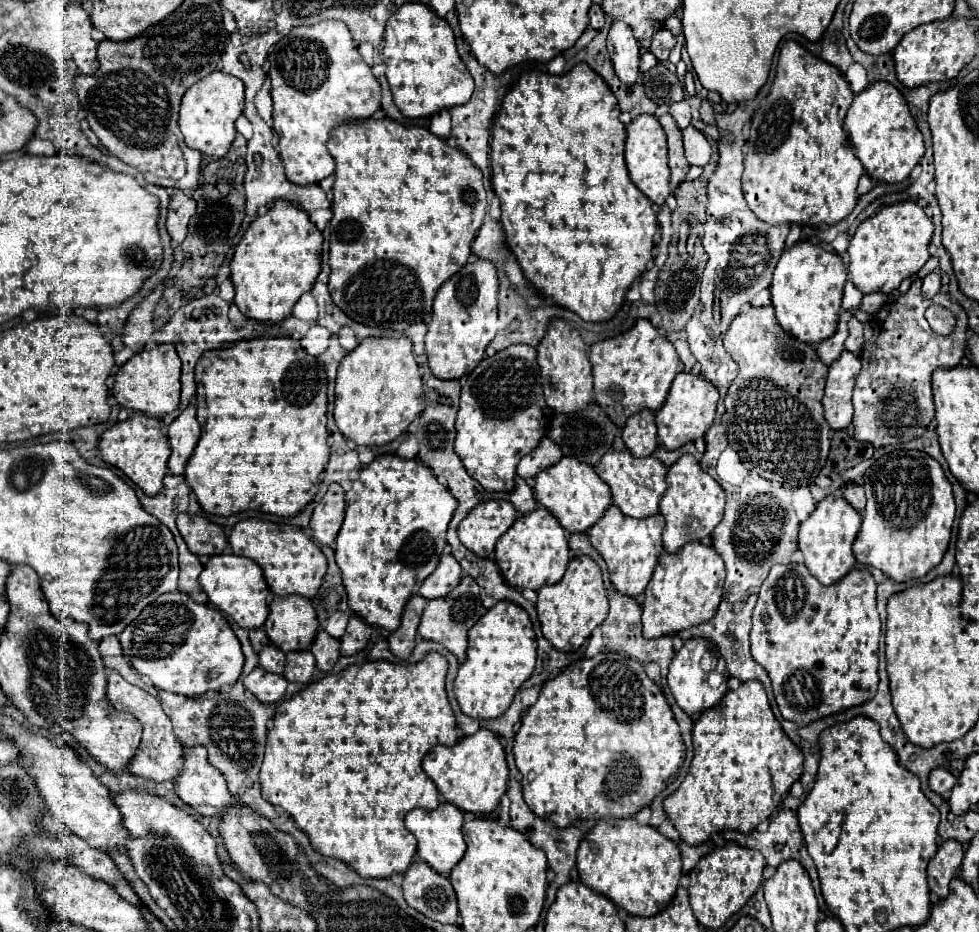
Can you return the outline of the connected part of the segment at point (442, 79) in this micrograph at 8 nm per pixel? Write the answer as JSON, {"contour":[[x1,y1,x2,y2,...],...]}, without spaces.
{"contour":[[421,2,403,4,387,22,381,58,393,102,407,118,429,118,441,110,467,104,473,94,473,78,457,54,451,26]]}

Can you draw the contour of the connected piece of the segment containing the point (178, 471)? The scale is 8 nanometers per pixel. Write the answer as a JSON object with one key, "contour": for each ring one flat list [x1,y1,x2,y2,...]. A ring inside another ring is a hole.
{"contour":[[189,404,179,418,175,418,169,426,169,446,171,446,171,458,169,458,169,472,175,476,185,474,187,460,191,458,197,442,201,438,201,426,197,422,195,406]]}

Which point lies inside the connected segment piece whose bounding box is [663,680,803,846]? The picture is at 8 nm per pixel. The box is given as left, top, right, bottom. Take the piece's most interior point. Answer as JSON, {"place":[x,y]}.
{"place":[743,764]}

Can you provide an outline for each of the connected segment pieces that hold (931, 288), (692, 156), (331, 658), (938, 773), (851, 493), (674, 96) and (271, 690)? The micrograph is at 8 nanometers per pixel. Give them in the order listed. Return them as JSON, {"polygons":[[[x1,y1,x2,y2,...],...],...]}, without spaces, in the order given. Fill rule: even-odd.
{"polygons":[[[931,272,929,276,923,278,923,296,933,298,941,288,941,276,937,272]],[[687,126,683,130,683,146,685,146,685,156,691,166,705,166,711,158,711,146,705,138,703,132,695,130,693,126]],[[319,628,317,638,311,644,311,652,317,660,317,668,321,672,329,672,339,660,339,640,331,638,323,628]],[[935,768,931,774,929,774,929,788,935,792,935,794,949,794,951,788,955,786,955,776,945,770,945,768]],[[849,484,843,488,843,498,857,510,857,512,863,512,865,510,865,492,863,492,863,486,857,486,857,484]],[[657,64,649,72,641,74,641,84,645,94,657,102,657,106,669,106,671,102,683,100,683,86,679,78,663,64]],[[257,666,249,676,245,676,243,684,263,704,279,702,287,690,287,680,283,676,265,672,261,666]]]}

